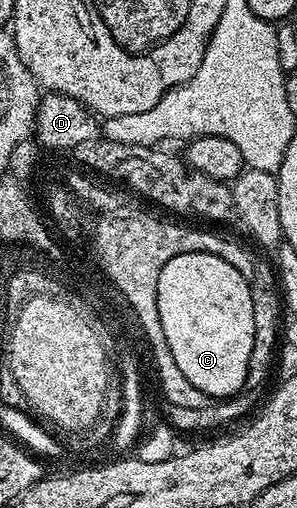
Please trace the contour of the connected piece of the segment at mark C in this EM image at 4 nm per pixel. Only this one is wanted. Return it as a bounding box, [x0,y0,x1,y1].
[157,253,253,399]

